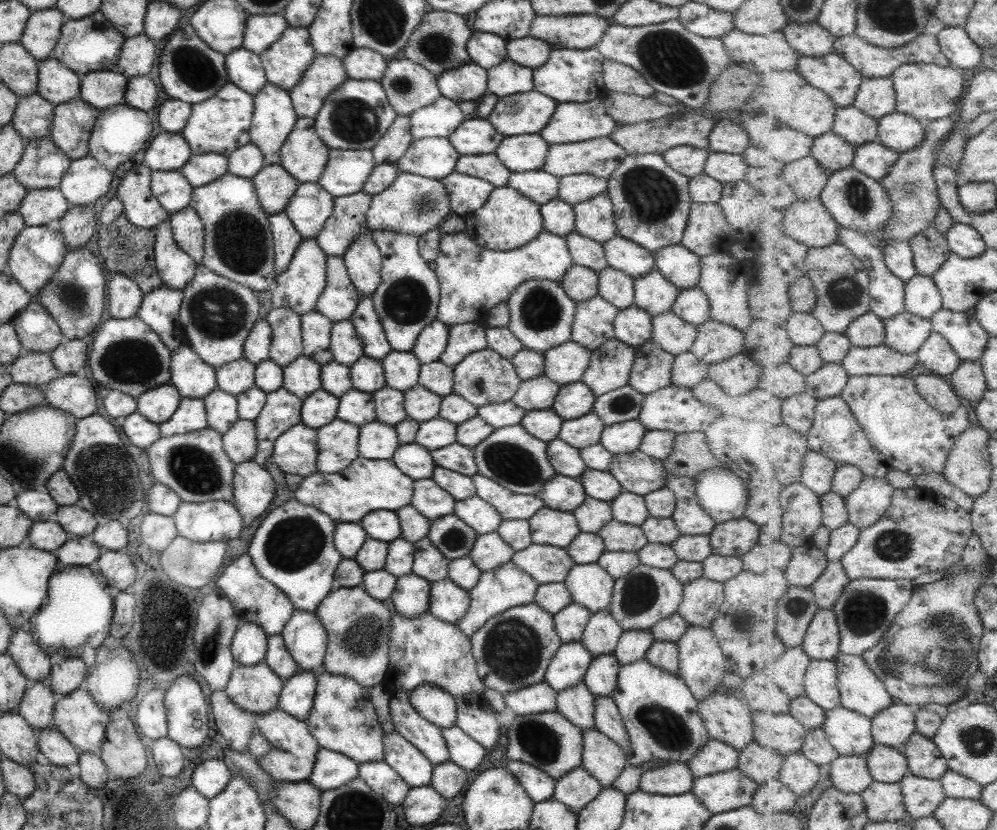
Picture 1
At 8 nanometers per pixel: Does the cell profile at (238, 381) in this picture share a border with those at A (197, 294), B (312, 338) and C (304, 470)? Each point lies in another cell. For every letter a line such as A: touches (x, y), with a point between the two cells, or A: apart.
A: touches (228, 361)
B: apart
C: apart

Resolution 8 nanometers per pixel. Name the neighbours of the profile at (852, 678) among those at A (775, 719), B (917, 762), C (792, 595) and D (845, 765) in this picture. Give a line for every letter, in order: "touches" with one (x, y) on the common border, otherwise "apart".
A: apart
B: apart
C: apart
D: apart

